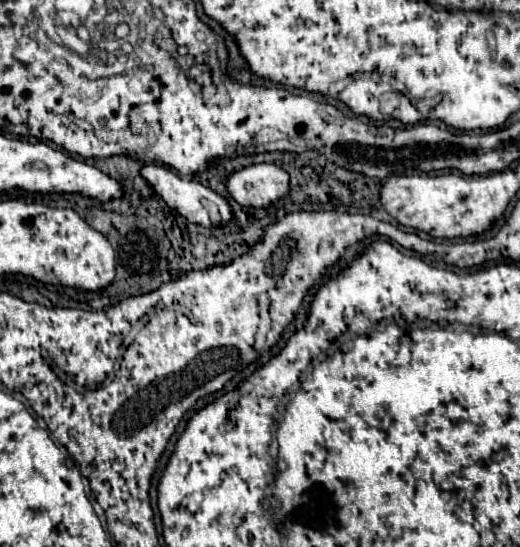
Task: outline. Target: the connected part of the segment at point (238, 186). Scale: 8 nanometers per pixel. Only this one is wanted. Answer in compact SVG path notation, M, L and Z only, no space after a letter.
M260 163L244 167L228 177L228 191L240 205L266 209L274 205L278 199L288 195L290 181L284 169Z

